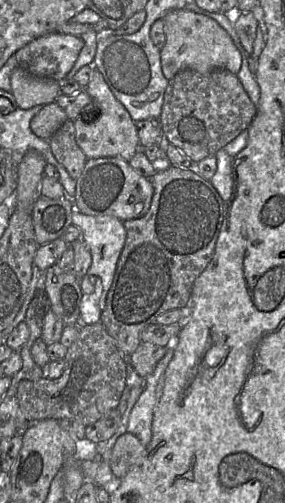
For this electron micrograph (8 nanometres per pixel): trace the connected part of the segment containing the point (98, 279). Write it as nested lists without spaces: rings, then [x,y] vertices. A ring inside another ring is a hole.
[[[74,209],[72,224],[81,230],[81,239],[90,249],[92,256],[92,262],[87,273],[80,279],[82,294],[93,296],[100,309],[103,310],[114,279],[117,262],[126,241],[124,223],[114,216],[86,215]]]

